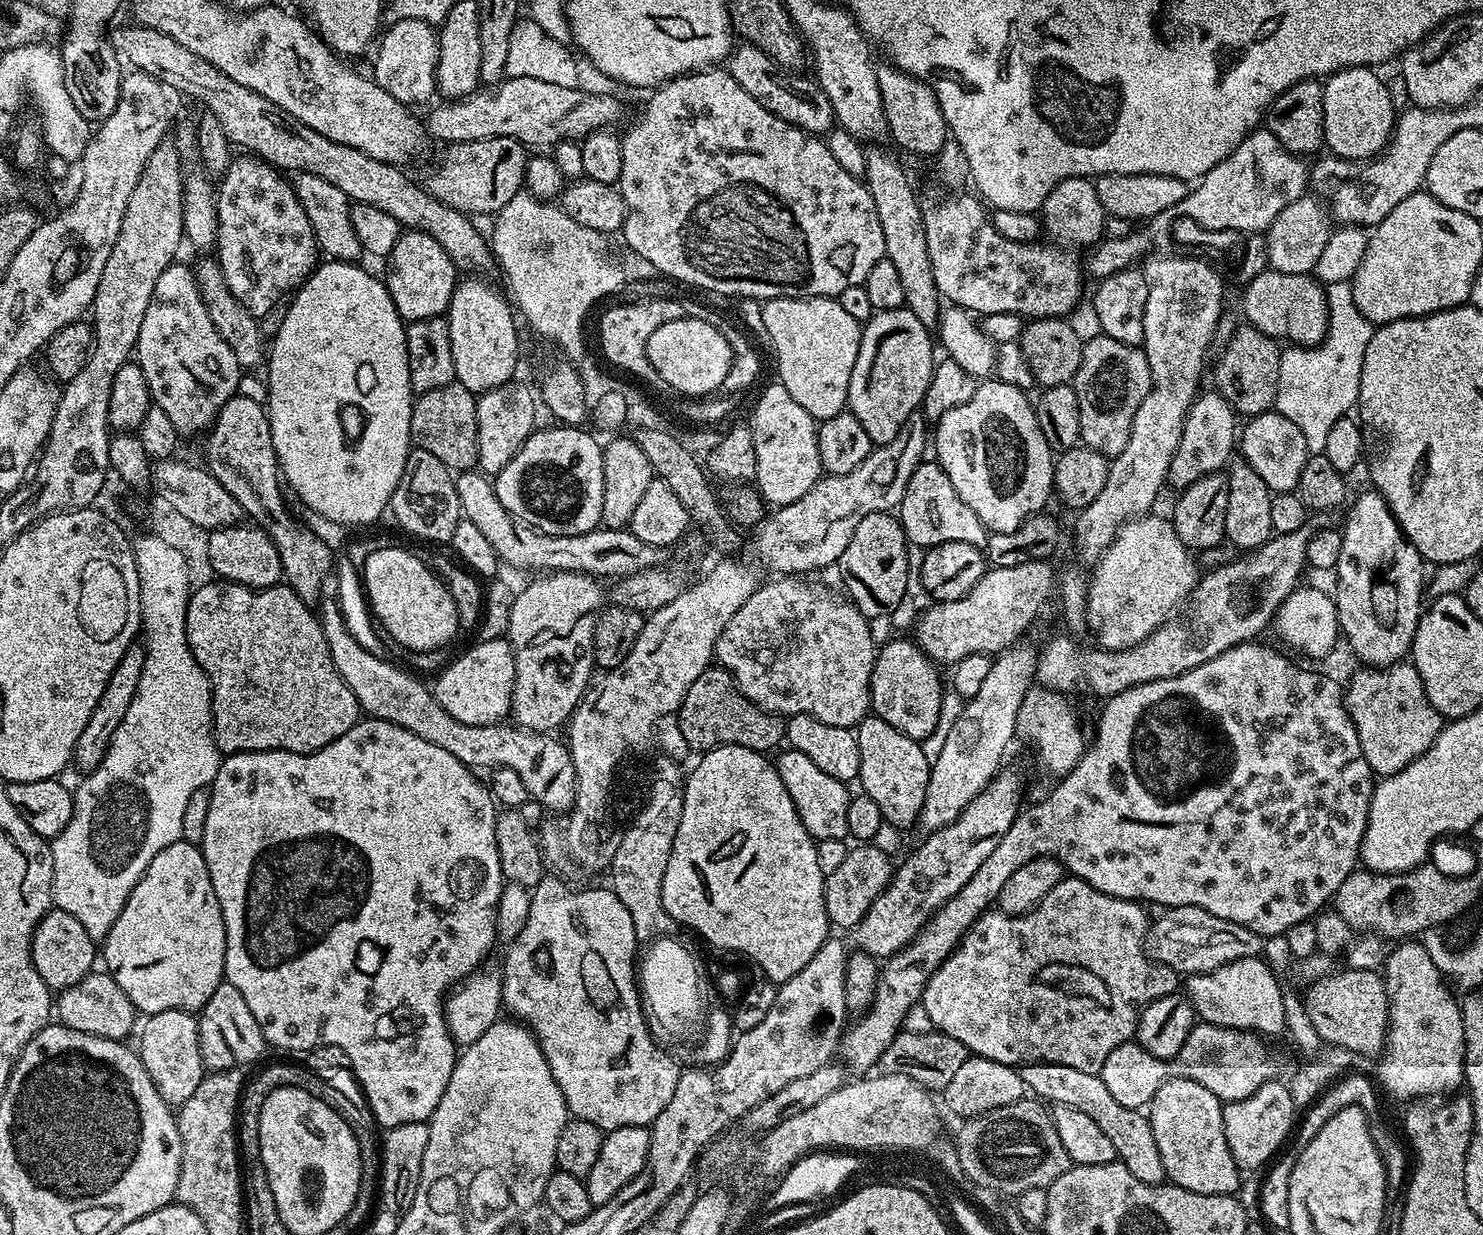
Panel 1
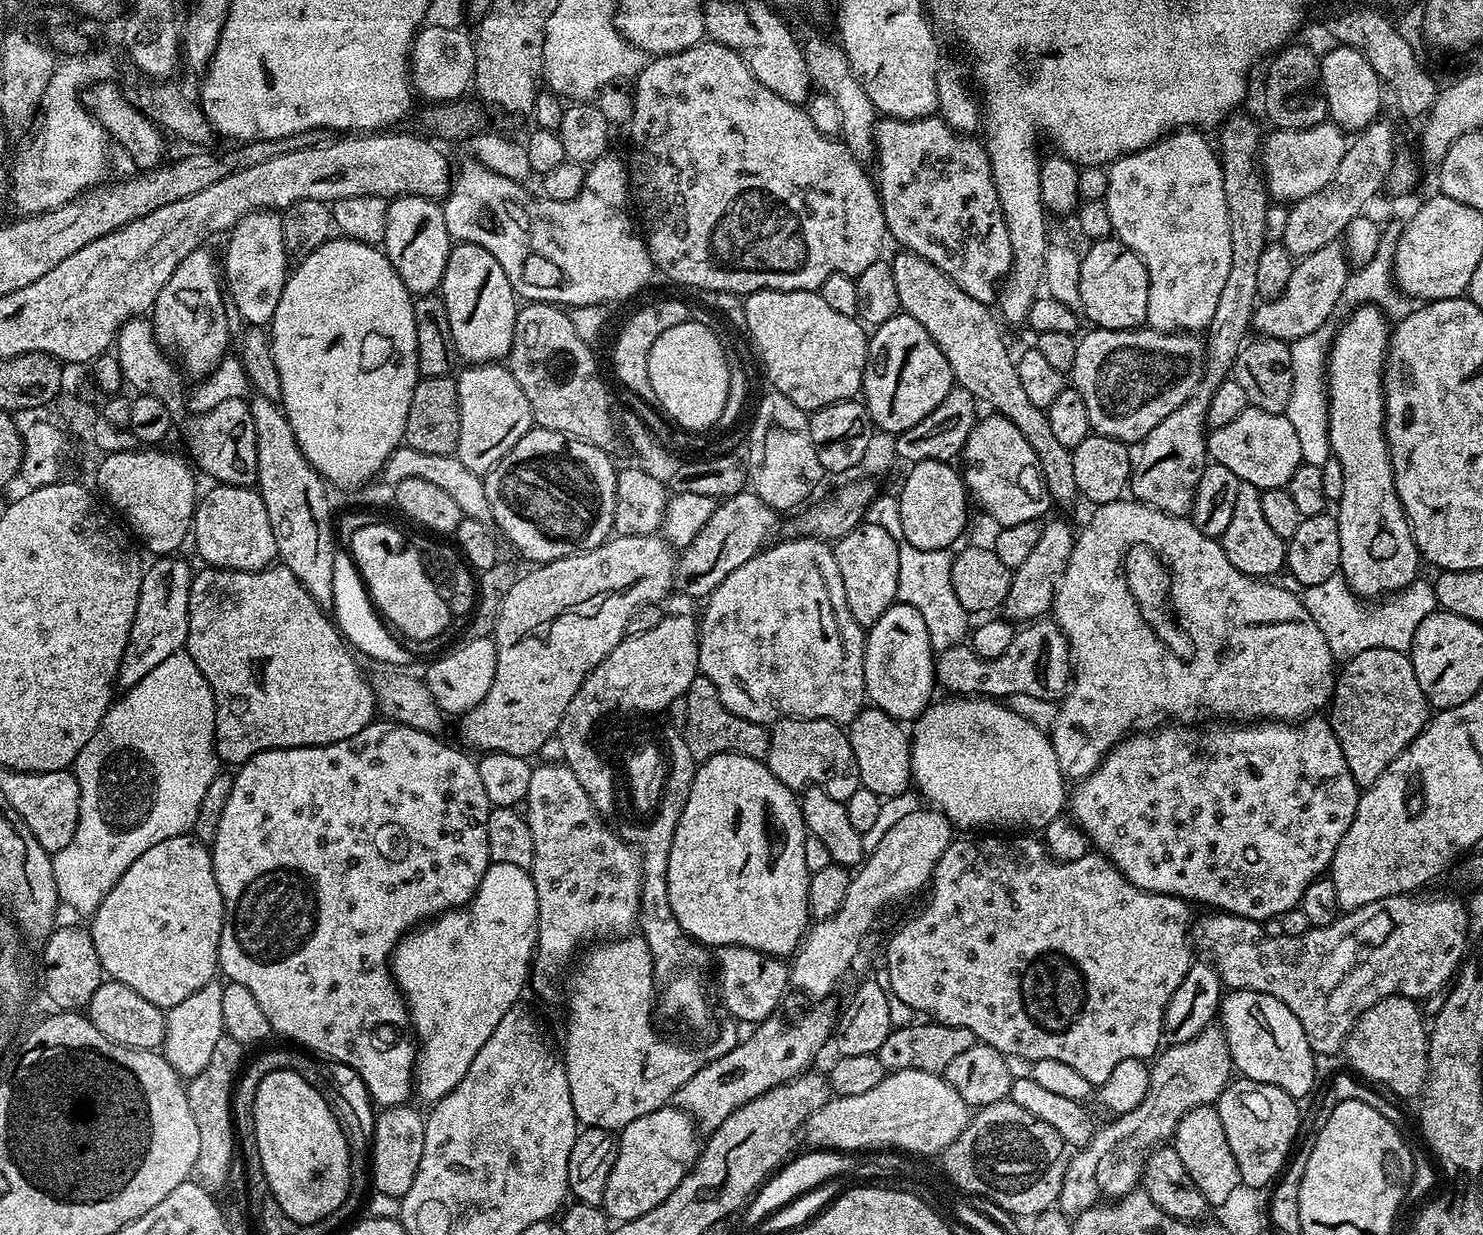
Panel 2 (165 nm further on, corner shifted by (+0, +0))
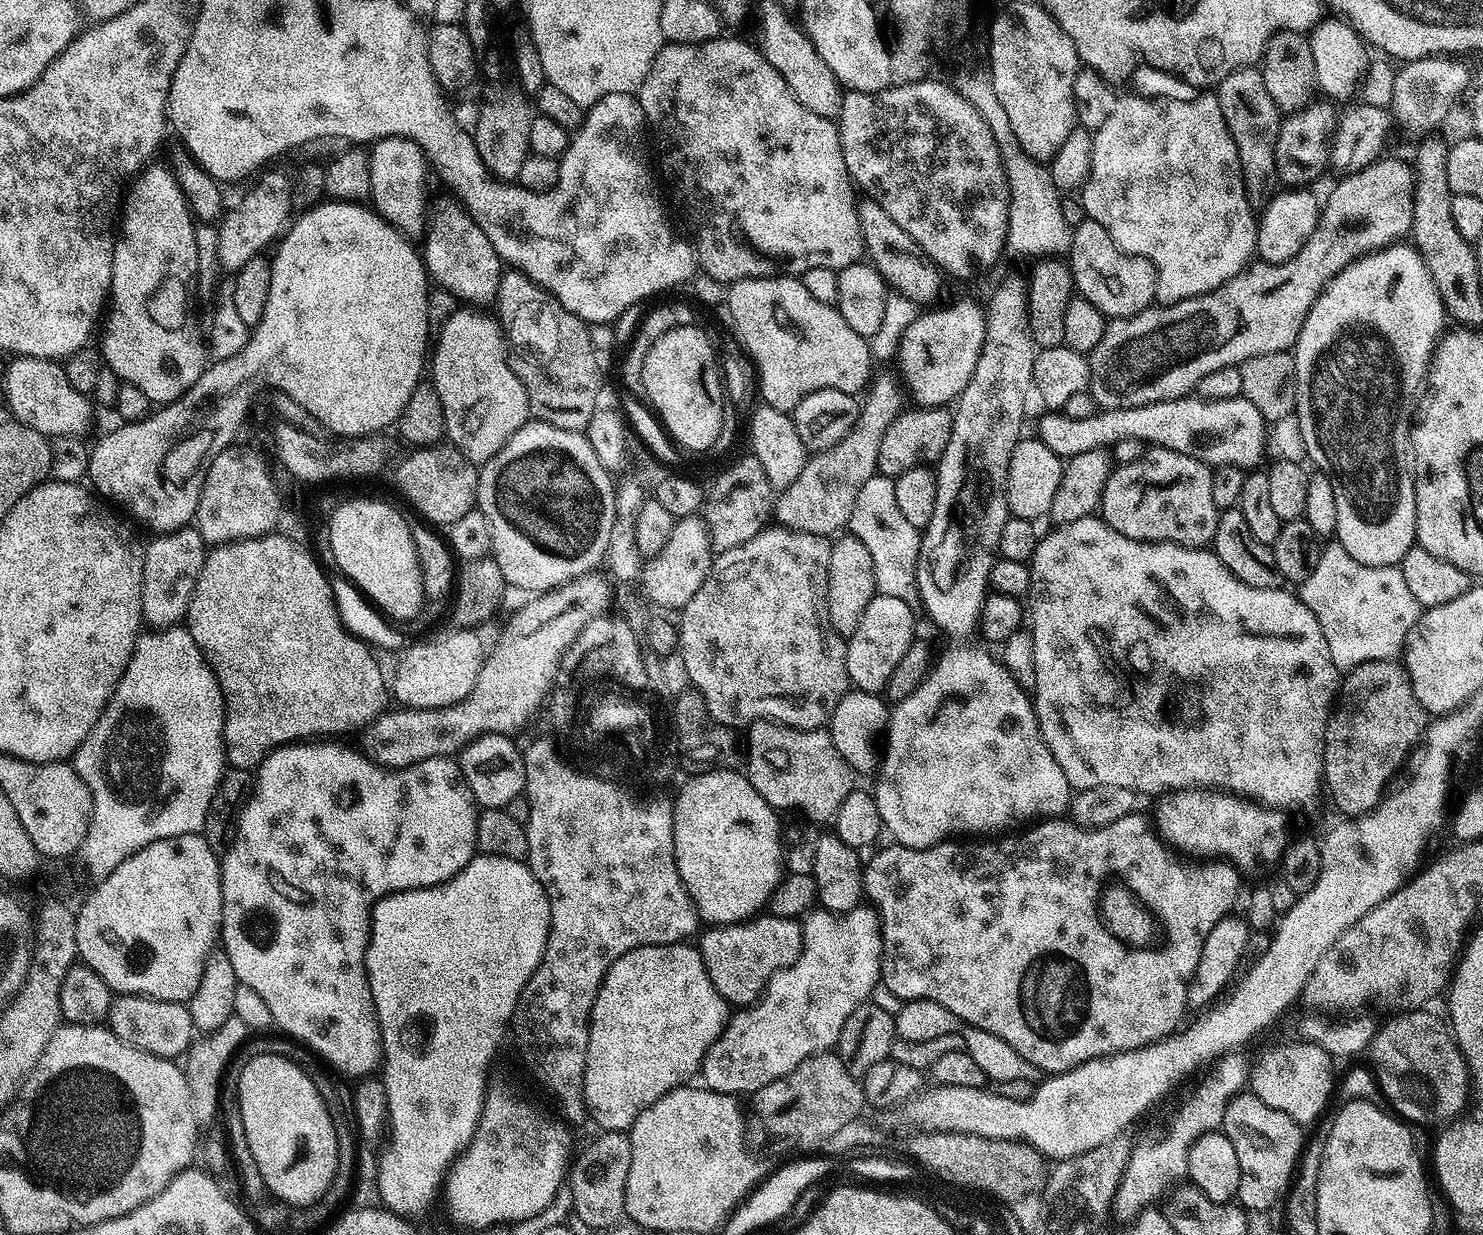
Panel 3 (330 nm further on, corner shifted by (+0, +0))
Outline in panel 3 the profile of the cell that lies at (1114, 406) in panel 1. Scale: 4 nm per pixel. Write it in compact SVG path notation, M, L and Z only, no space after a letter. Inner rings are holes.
M1384 158L1373 159L1359 170L1349 171L1345 180L1333 186L1328 201L1323 201L1316 228L1294 258L1281 264L1253 263L1207 296L1195 296L1177 304L1153 306L1133 316L1109 319L1105 323L1102 340L1092 352L1087 353L1090 366L1088 391L1097 405L1101 409L1133 408L1163 400L1183 400L1195 393L1198 382L1202 382L1202 378L1213 370L1238 366L1246 358L1254 358L1258 354L1289 351L1300 337L1308 311L1326 285L1344 267L1370 252L1379 252L1393 242L1403 241L1411 233L1413 165L1403 164L1400 160L1380 159Z

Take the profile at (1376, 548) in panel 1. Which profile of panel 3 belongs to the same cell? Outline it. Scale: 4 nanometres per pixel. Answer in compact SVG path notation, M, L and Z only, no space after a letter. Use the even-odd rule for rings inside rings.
M1393 242L1379 252L1370 252L1361 256L1352 264L1348 264L1337 274L1316 299L1314 306L1308 311L1306 322L1300 331L1300 337L1295 347L1309 348L1312 352L1320 352L1320 361L1312 372L1312 412L1316 415L1316 440L1328 459L1327 471L1334 486L1334 503L1338 506L1338 522L1334 533L1335 539L1359 564L1366 566L1396 566L1399 565L1407 552L1417 543L1416 538L1416 491L1410 467L1410 429L1414 423L1414 408L1412 403L1416 395L1421 395L1426 384L1428 365L1431 354L1436 347L1438 335L1445 329L1446 313L1444 303L1440 300L1438 290L1426 270L1423 258L1415 247L1408 242Z

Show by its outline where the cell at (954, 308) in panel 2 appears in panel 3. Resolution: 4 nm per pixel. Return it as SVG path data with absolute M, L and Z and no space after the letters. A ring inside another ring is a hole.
M861 199L857 208L867 259L873 268L880 271L889 289L915 301L917 305L935 305L940 296L940 269L917 251L915 242L904 233L902 226L898 226L898 222L894 222L894 218L890 218L890 214L886 214L886 210L882 210L882 206L878 206L876 200Z

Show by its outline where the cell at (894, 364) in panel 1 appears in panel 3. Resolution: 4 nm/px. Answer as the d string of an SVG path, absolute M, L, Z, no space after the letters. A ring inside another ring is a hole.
M960 300L950 308L940 307L921 311L916 320L906 326L898 343L901 376L899 379L902 381L907 395L909 392L916 399L915 403L921 408L943 408L951 405L960 397L966 382L970 382L970 374L974 374L974 366L978 366L978 354L982 350L984 341L986 312L981 305L979 308L972 300Z

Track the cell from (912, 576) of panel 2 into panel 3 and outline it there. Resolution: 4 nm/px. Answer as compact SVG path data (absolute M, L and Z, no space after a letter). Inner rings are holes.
M877 474L870 478L870 482L865 482L854 501L847 531L858 537L866 550L870 550L870 558L874 558L877 593L899 598L912 609L919 609L922 603L917 587L917 559L920 557L921 533L903 517L893 477Z

